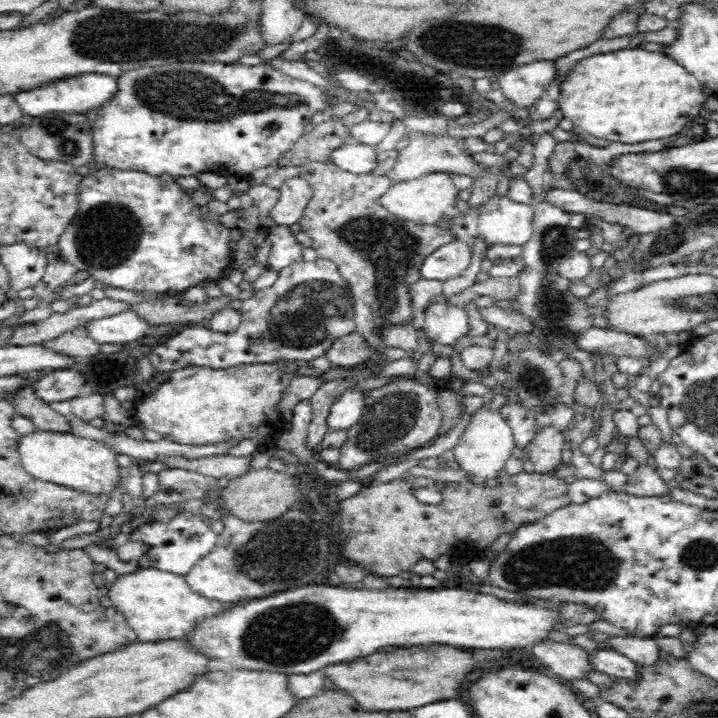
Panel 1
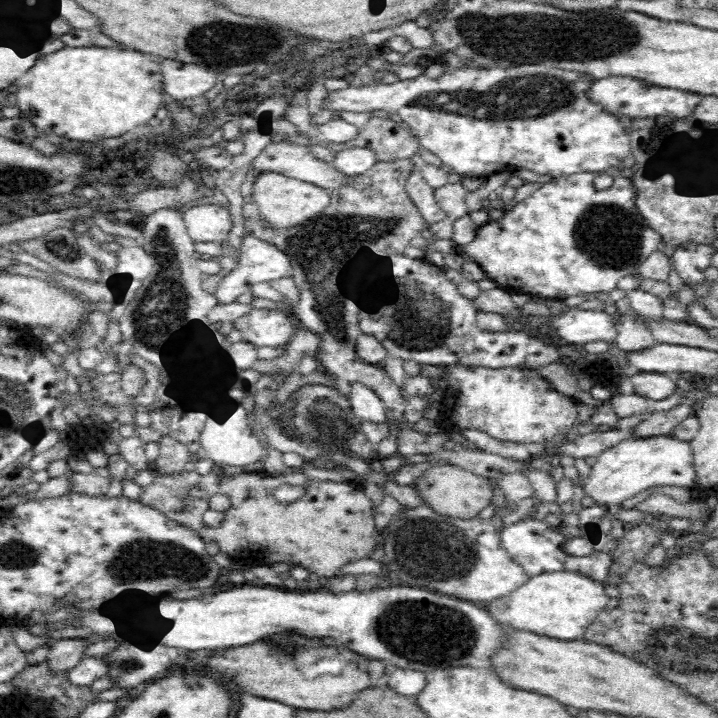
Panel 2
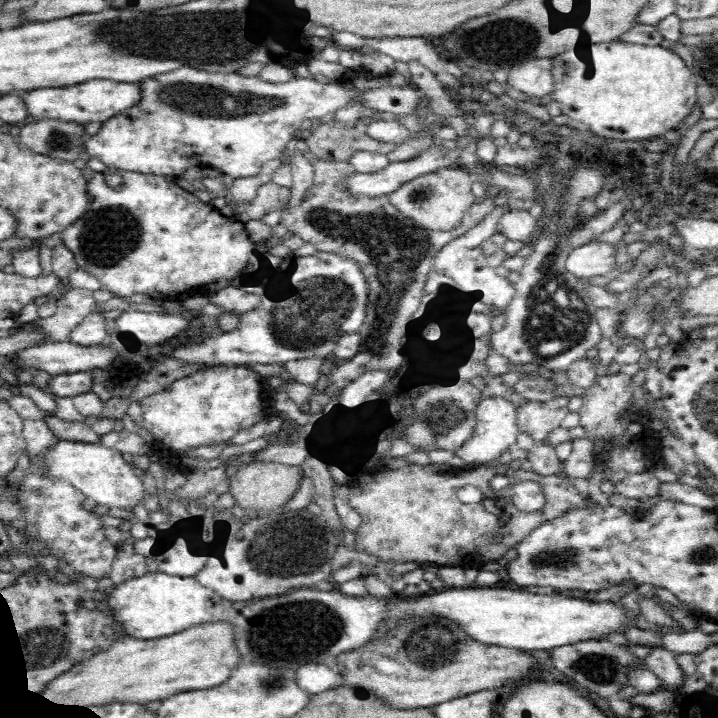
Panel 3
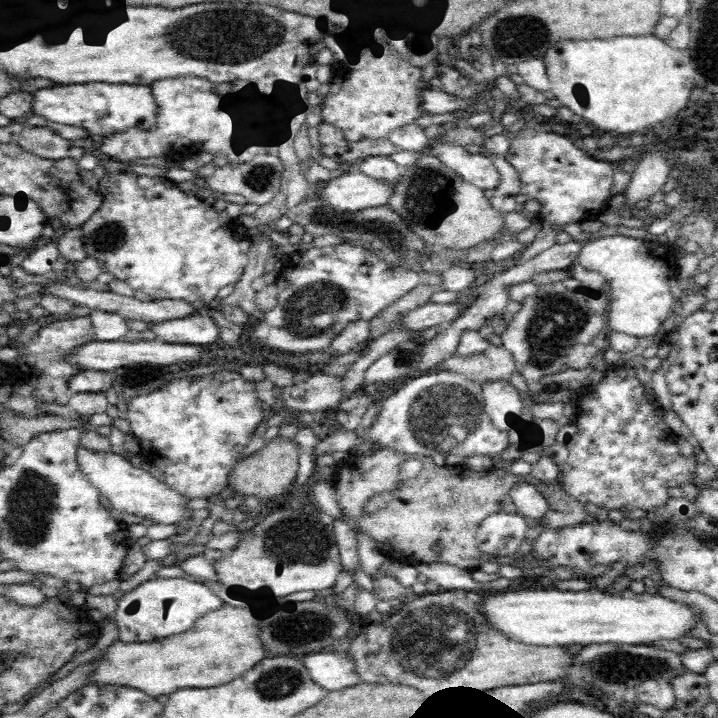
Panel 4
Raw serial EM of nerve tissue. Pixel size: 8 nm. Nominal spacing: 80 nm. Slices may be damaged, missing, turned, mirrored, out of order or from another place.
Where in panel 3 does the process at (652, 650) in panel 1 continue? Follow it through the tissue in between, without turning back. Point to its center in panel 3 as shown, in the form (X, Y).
(661, 661)

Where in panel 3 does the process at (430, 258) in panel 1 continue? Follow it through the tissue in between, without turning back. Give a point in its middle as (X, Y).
(462, 259)

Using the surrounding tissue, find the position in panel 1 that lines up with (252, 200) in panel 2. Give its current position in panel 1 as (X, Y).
(465, 200)

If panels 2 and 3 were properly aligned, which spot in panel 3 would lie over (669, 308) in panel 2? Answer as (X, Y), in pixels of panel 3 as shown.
(48, 308)

